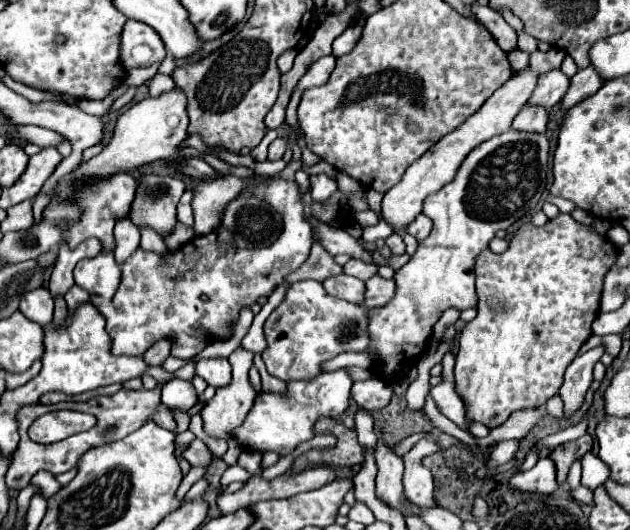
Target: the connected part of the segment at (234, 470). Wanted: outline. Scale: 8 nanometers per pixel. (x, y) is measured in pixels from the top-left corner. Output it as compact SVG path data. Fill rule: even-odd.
M233 465L233 467L227 467L225 473L221 475L221 491L233 483L233 481L246 482L247 479L251 479L251 473L247 473L245 469L241 469L239 465Z

